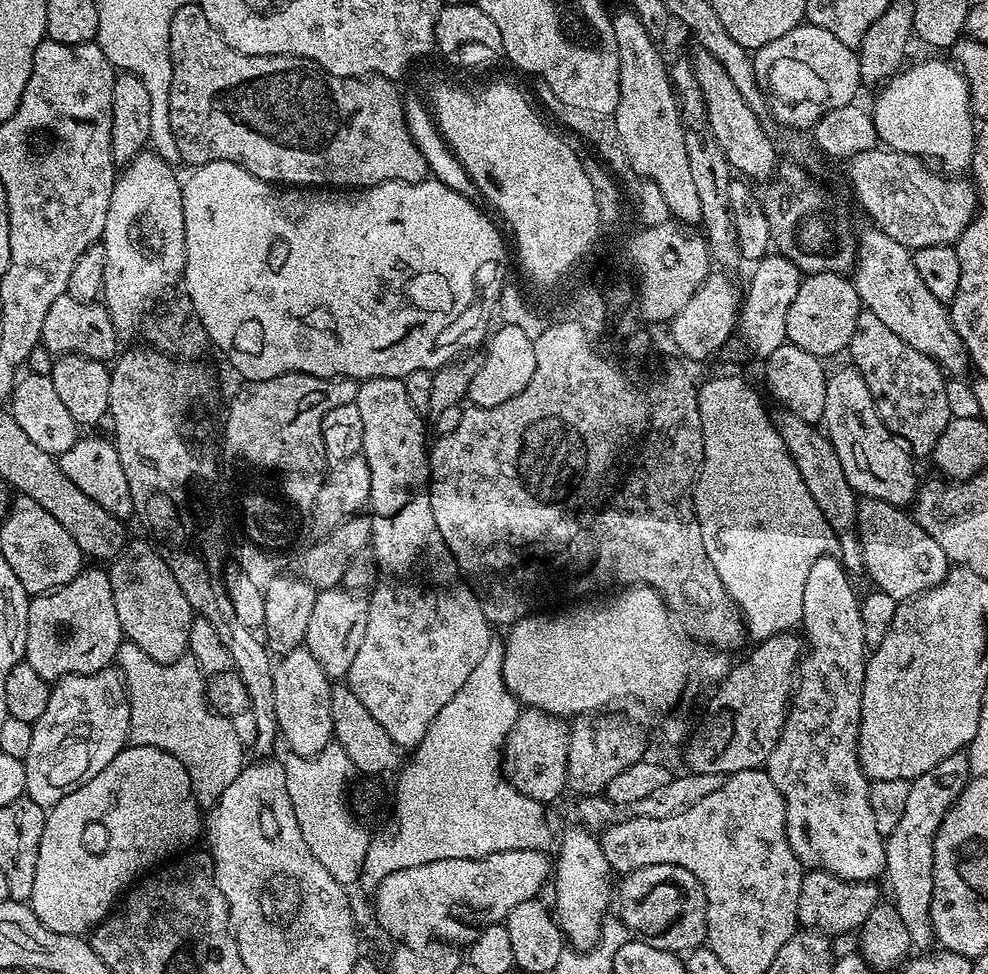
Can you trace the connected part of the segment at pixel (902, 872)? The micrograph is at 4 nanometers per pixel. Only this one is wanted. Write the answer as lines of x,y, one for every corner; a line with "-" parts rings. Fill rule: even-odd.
963,751
950,754
950,758
938,762
938,766
926,770
926,774
911,781
910,798
906,798
902,819
884,841
884,876
892,891
890,902
898,910
902,922
906,922
906,931
910,933
910,942
916,950
928,950
934,944
930,918
930,902
934,894
934,842
940,823
951,810
952,803
962,794
969,779
968,758

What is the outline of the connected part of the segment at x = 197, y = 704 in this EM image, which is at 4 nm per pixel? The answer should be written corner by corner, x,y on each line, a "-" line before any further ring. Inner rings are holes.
121,643
116,652
115,663
122,673
128,689
130,706
129,741
169,752
190,774
196,802
201,809
211,809
222,798
226,786
238,778
246,763
246,750
234,734
231,719
220,716
208,707
204,696
205,673
200,671
195,660
181,658
169,664
154,662
138,646

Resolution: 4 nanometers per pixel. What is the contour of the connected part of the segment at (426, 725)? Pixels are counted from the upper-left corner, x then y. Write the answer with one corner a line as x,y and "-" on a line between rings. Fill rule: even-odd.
374,378
363,381
356,389
354,402
358,406
358,410
362,410
362,454
366,458
366,466
370,466
370,517
372,519
370,550
376,558
378,579
375,588
371,589
370,595
367,597
366,634
362,637
362,646
354,658
354,663
350,666
346,683
348,689
362,701
362,706
366,706
366,710
370,710
370,715
377,720
378,726
382,726
382,730
386,730
386,734
390,734
397,749
415,750
422,742
422,738
426,738
426,730
430,730
430,722
434,722
438,710
442,710
442,706
446,706
446,702
450,702
450,698
454,698
454,694
458,694
458,690
462,690
462,682
466,682
466,678
470,678
474,666
478,666
478,662
482,662
482,654
486,654
486,650
494,642
493,629
489,625
486,614
482,614
479,595
460,575
460,570
456,567
454,558
442,538
442,530
438,530
438,522
434,522
434,510
430,510
430,490
428,489
430,439
428,440
428,432
424,429
425,417
418,410
414,410
414,406
410,406
410,397
406,395
403,379

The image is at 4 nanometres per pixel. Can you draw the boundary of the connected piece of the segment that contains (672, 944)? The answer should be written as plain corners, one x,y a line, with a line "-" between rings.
655,864
627,873
618,884
618,917
631,933
658,950
688,954
708,940
708,903
704,886
682,866

